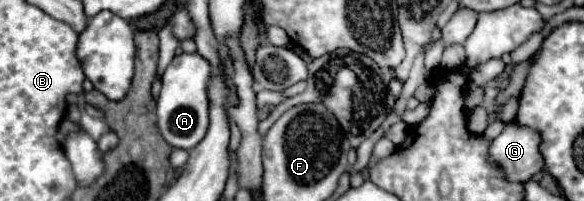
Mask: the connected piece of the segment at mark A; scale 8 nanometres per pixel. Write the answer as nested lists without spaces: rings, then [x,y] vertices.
[[[183,52],[171,60],[161,82],[163,82],[163,86],[161,86],[161,94],[157,100],[159,130],[171,146],[191,150],[205,138],[207,128],[209,128],[207,88],[211,82],[211,64],[205,58],[201,58],[201,54],[197,54],[197,52],[193,52],[193,54]]]

